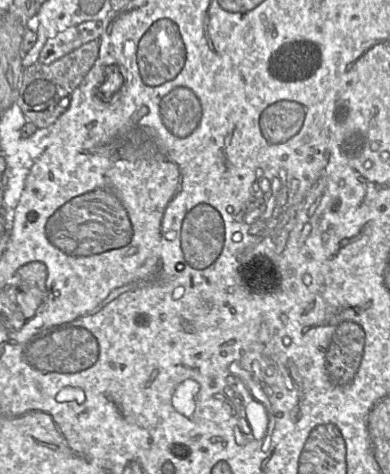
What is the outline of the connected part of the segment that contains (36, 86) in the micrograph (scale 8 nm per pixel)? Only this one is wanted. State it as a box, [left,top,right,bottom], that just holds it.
[16,39,100,128]

